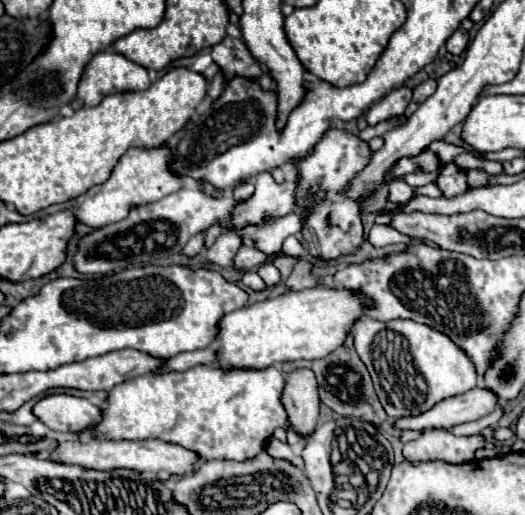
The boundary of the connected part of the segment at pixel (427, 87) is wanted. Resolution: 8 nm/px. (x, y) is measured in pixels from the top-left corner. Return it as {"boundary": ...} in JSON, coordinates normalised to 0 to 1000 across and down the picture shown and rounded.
{"boundary":[[[815,151],[811,159],[804,159],[804,163],[796,163],[792,171],[789,171],[789,186],[785,186],[785,198],[777,202],[777,210],[773,210],[773,225],[785,225],[792,214],[796,214],[796,206],[823,183],[830,175],[830,155],[823,155],[823,151]]]}

